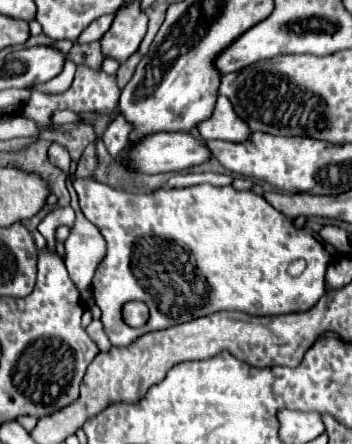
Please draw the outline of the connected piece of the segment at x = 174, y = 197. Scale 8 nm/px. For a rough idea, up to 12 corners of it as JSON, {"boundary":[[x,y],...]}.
{"boundary":[[76,179],[112,345],[306,311],[332,251],[262,195]]}

